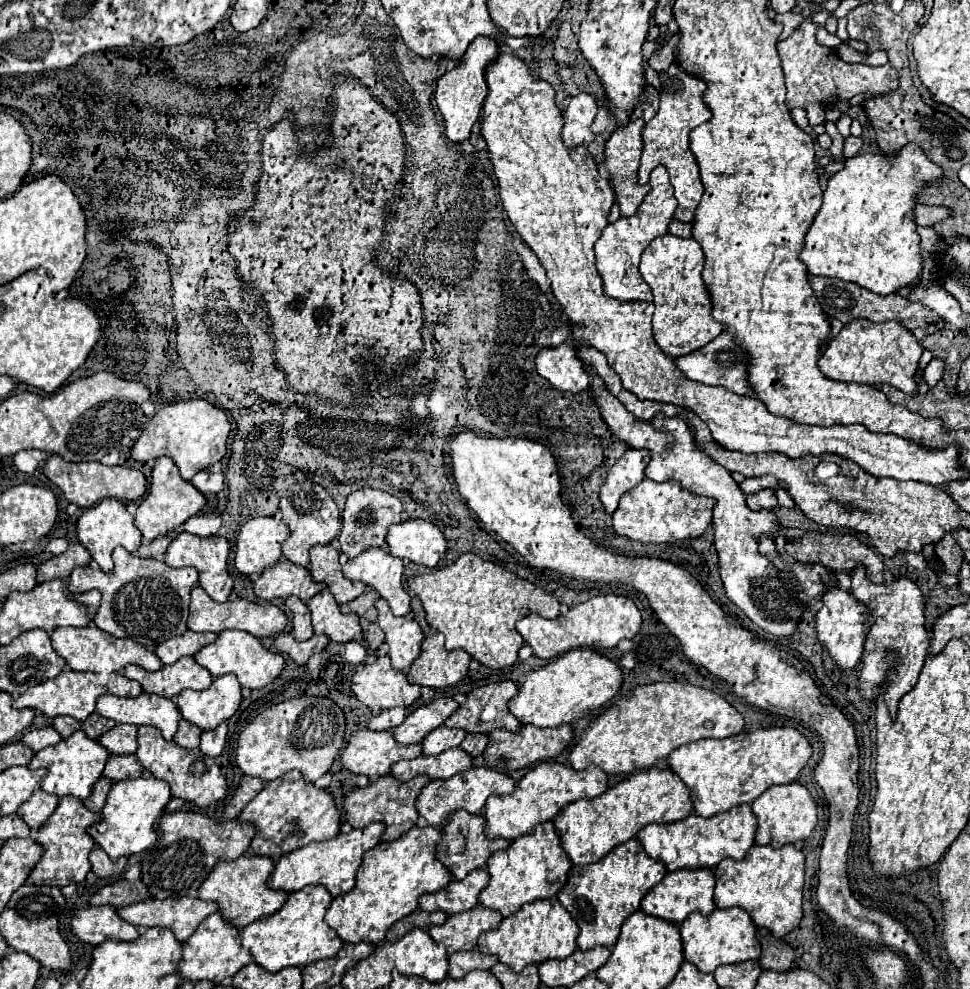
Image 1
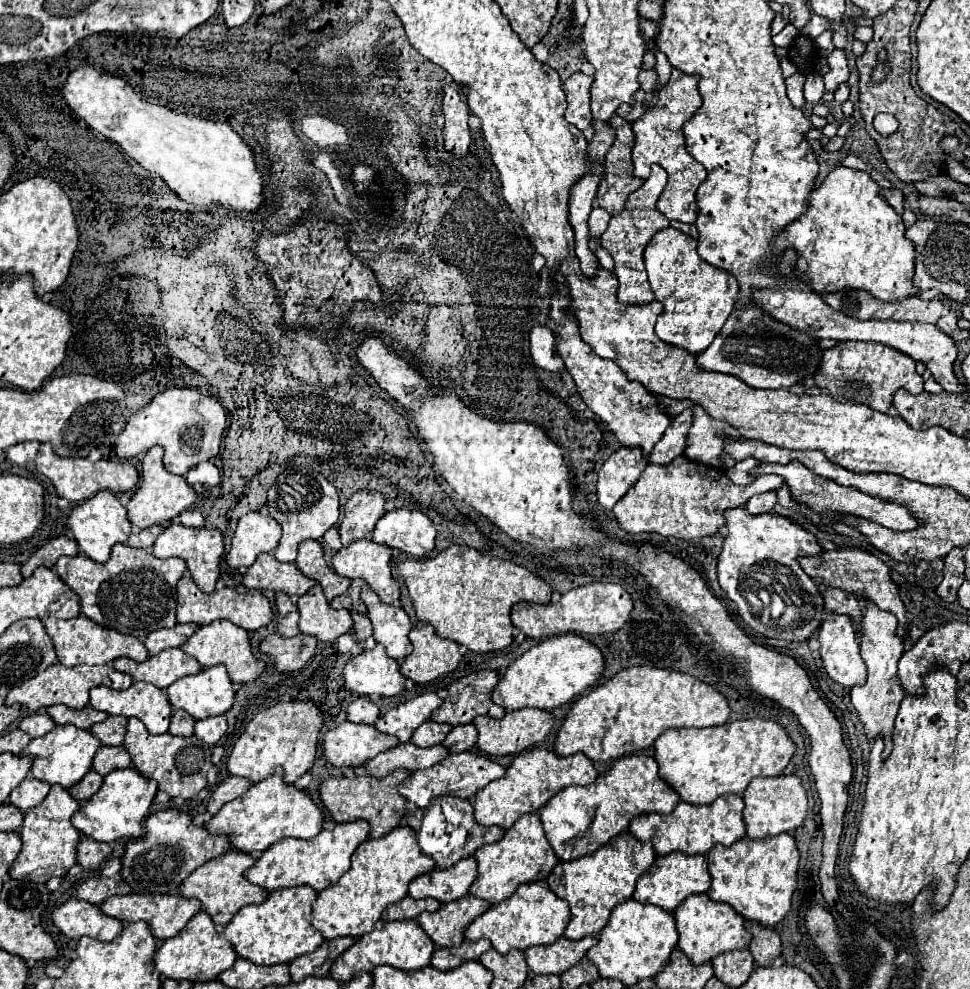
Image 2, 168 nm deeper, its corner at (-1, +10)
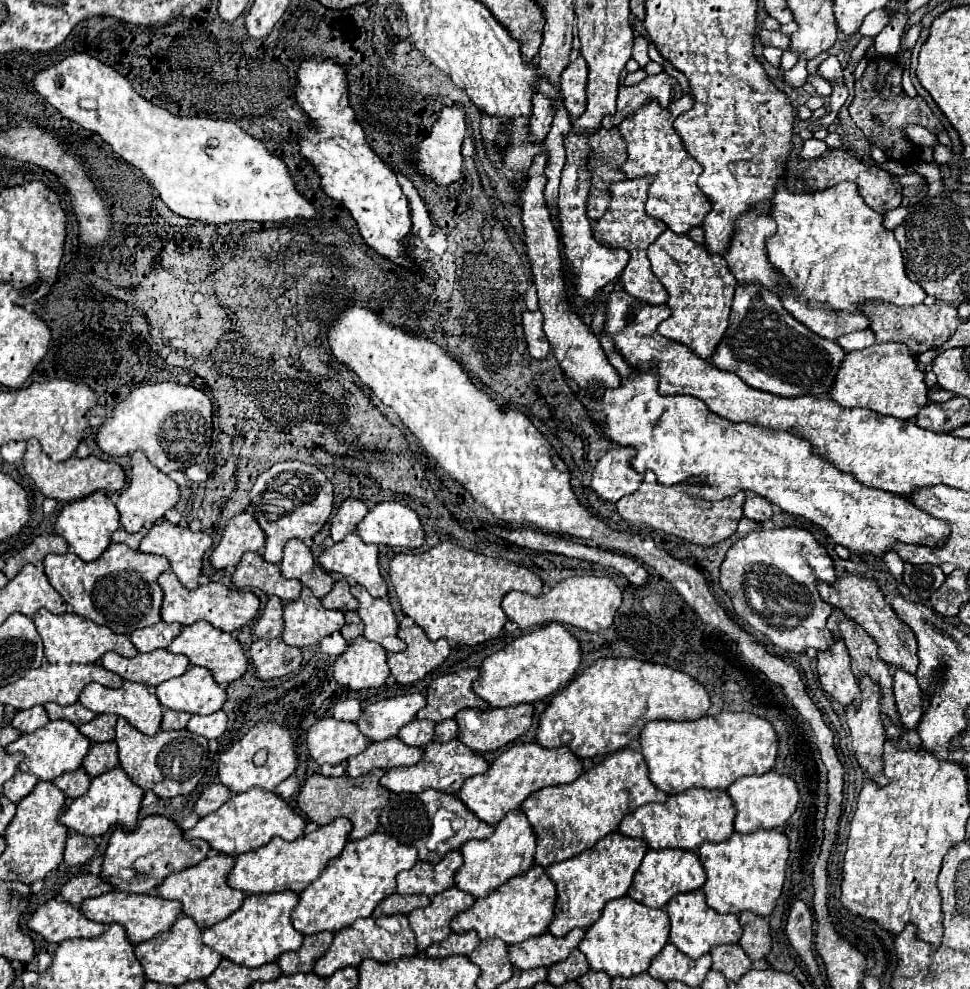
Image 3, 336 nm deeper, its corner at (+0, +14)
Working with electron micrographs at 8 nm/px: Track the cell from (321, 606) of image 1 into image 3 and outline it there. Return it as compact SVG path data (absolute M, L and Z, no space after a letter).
M309 588L301 590L299 600L283 606L283 622L283 642L297 648L317 644L321 638L339 632L345 624L343 612L323 608Z

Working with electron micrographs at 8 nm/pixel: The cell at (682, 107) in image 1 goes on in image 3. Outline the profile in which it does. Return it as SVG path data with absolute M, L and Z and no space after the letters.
M689 94L673 100L665 110L659 108L657 100L651 100L641 110L637 110L637 114L625 118L619 124L619 132L627 144L627 162L621 166L621 170L629 180L651 176L645 210L651 218L665 222L675 234L687 234L691 228L701 226L705 214L711 210L711 202L697 186L701 166L687 154L681 136L673 128L673 120L691 106L693 96Z

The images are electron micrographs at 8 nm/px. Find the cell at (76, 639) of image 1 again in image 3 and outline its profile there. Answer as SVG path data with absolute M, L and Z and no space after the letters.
M39 610L33 616L35 628L43 640L43 648L45 648L45 658L51 664L91 664L97 662L105 652L117 652L125 658L131 658L137 654L135 646L129 642L129 638L125 634L115 634L113 630L109 630L107 626L99 626L95 622L91 622L89 618L77 616L77 614L51 614L49 610Z

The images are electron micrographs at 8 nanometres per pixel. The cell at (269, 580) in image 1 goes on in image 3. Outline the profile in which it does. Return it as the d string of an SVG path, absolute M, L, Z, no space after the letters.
M245 552L241 562L235 566L231 574L233 586L239 590L259 588L267 596L277 596L283 602L297 600L301 592L301 584L297 580L287 580L281 576L277 564L267 564L259 554Z

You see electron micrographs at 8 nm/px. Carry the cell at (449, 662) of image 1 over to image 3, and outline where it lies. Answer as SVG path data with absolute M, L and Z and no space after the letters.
M415 624L399 628L397 636L407 644L407 648L405 652L389 654L387 662L391 674L399 684L413 684L421 680L425 674L443 664L451 652L447 640L431 642Z

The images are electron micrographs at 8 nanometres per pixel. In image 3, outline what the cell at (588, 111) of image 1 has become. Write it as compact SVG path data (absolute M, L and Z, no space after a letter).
M579 56L573 60L561 74L561 96L563 104L573 118L581 116L587 104L585 98L585 84L587 84L587 64Z

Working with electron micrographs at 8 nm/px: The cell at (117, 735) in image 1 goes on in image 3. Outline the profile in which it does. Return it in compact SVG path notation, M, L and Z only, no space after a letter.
M97 714L91 722L79 726L79 732L87 736L91 742L107 742L115 740L115 714Z

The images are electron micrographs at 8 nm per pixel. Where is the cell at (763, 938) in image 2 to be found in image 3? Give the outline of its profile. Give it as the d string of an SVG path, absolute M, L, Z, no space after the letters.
M741 912L739 922L743 928L743 936L739 940L741 948L747 952L751 960L761 960L771 950L771 934L767 918L761 918L753 912Z

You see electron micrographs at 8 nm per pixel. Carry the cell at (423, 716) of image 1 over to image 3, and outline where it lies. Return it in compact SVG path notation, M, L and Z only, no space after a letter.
M403 694L369 704L357 718L357 728L371 742L387 740L397 736L397 732L409 724L415 714L425 706L425 696Z

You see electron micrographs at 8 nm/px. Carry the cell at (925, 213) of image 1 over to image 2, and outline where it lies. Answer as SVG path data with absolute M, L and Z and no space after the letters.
M890 188L890 190L884 190L884 196L886 196L886 200L892 204L892 208L894 208L898 214L904 214L904 200L906 200L906 196L904 196L902 190Z

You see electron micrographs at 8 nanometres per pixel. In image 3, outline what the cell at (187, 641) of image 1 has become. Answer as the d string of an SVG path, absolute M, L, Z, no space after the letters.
M157 622L155 626L147 626L141 630L133 630L129 634L129 640L139 652L153 652L157 648L167 648L169 642L175 638L175 634L181 632L179 624L165 624Z

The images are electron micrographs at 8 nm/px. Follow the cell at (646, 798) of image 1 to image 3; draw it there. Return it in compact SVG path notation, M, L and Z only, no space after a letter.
M629 748L607 756L601 764L583 772L571 784L541 788L521 804L521 812L527 816L537 836L535 864L547 868L553 862L573 858L579 852L595 846L595 842L603 836L615 832L619 822L631 810L649 802L665 800L667 794L651 784L641 752Z

